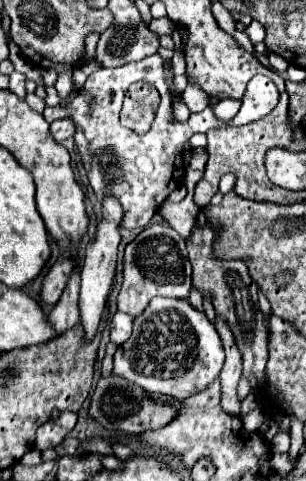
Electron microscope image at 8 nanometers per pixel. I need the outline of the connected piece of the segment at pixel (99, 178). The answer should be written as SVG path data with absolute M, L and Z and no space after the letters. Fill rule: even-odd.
M154 53L148 59L142 59L138 63L128 63L128 65L112 67L112 69L100 69L92 73L86 79L82 91L68 105L46 107L44 119L48 123L58 121L58 119L70 119L76 125L74 141L80 151L84 169L88 173L90 187L94 189L98 201L104 203L104 195L108 191L120 201L124 209L124 217L120 225L124 229L144 229L152 221L158 207L166 201L168 193L174 191L182 183L182 175L184 175L182 153L184 153L184 145L194 133L206 133L208 129L222 127L222 125L246 125L246 123L258 121L266 117L276 107L276 103L278 103L278 89L272 83L272 79L268 79L266 75L256 75L246 87L240 111L228 123L218 121L210 107L206 107L200 113L192 113L188 121L180 123L172 113L170 91L162 75L162 57ZM134 81L150 81L162 97L152 129L146 135L138 135L122 127L118 121L124 95Z

